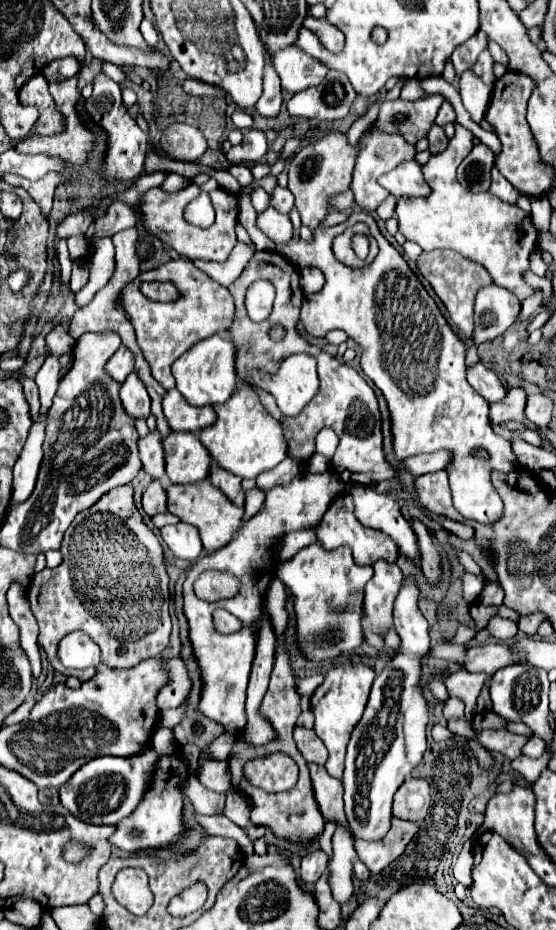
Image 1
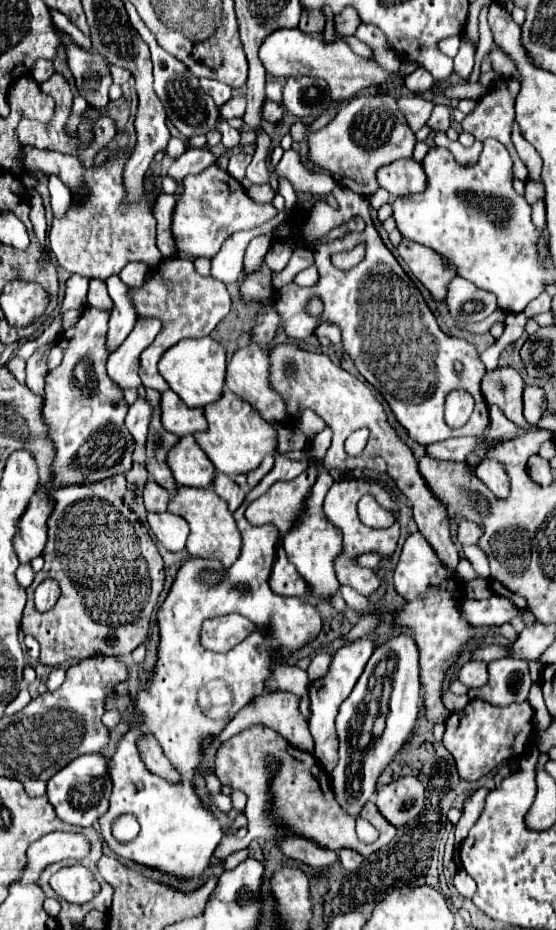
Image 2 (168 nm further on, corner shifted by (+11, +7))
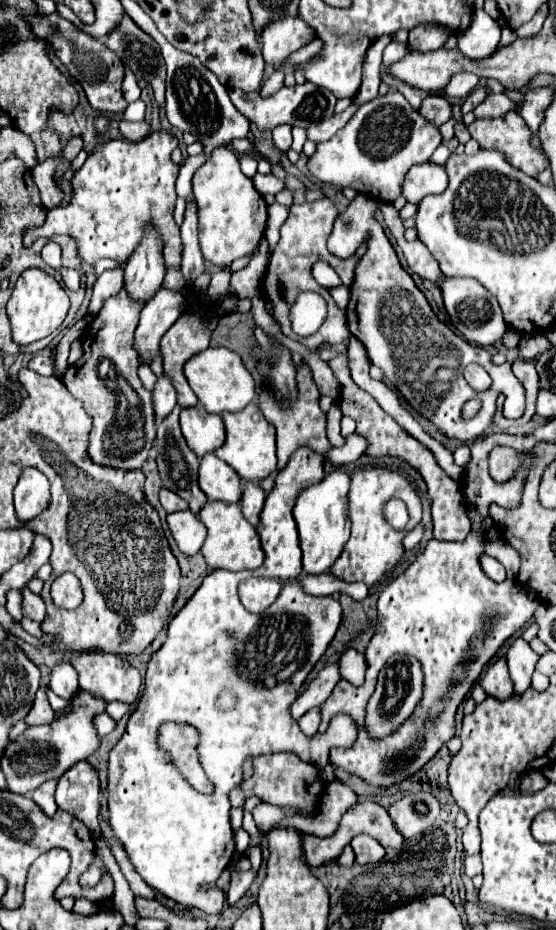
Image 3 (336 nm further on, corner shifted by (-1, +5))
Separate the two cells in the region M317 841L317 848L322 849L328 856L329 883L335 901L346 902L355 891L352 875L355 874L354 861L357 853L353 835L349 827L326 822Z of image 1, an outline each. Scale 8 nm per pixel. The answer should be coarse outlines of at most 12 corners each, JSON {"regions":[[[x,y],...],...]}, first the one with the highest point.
{"regions":[[[326,822],[319,835],[317,848],[322,849],[330,862],[332,836],[337,825]],[[337,825],[328,863],[335,901],[355,891],[357,853],[349,827]]]}

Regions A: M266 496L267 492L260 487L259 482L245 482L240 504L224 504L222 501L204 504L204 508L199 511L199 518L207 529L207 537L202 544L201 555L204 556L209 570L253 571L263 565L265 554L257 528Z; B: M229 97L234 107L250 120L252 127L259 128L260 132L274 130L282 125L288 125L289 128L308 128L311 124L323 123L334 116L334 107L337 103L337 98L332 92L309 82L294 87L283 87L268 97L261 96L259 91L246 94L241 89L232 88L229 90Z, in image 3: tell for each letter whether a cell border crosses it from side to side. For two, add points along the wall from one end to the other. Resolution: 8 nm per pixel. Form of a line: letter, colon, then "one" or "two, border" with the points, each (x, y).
A: two, border (240, 504), (241, 513), (256, 528)
B: one

